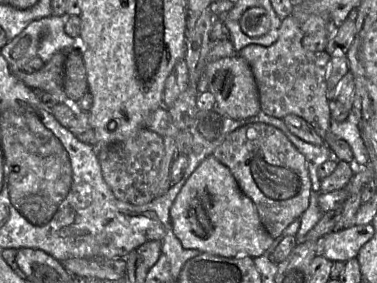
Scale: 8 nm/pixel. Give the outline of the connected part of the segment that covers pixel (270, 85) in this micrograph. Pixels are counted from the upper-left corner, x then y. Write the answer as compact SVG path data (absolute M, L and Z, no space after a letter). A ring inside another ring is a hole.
M292 16L282 19L278 40L269 47L250 44L238 54L243 57L253 72L258 92L260 109L269 116L283 119L293 114L307 121L325 140L335 159L351 163L353 152L349 144L331 131L330 101L326 96L326 71L331 56L326 51L309 51L302 45L305 34Z

